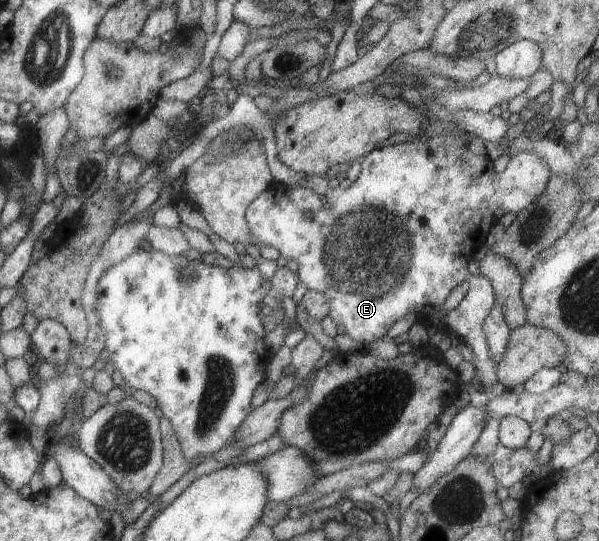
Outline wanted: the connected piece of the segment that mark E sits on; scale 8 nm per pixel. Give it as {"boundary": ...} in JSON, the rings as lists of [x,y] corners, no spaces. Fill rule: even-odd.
{"boundary":[[[448,131],[448,133],[442,133],[442,135],[434,135],[426,140],[419,141],[417,137],[412,137],[411,141],[406,141],[400,144],[394,144],[390,146],[374,148],[369,151],[361,160],[361,170],[355,181],[346,189],[336,187],[328,189],[324,193],[324,199],[316,191],[304,186],[304,185],[286,185],[282,182],[272,181],[268,189],[265,189],[250,202],[250,205],[245,209],[246,225],[248,225],[248,231],[252,235],[252,243],[256,247],[258,245],[270,245],[274,249],[280,252],[280,255],[286,259],[293,259],[297,265],[298,270],[295,272],[298,275],[298,282],[304,285],[305,290],[320,291],[324,297],[326,297],[326,303],[328,303],[328,317],[332,319],[335,325],[342,327],[344,333],[358,341],[358,343],[366,348],[369,343],[382,337],[386,334],[386,331],[392,327],[392,324],[397,319],[404,317],[408,311],[414,311],[417,316],[417,320],[425,320],[426,325],[430,329],[434,330],[435,325],[440,325],[444,329],[444,334],[456,335],[458,340],[461,340],[464,344],[470,346],[470,351],[474,354],[472,357],[471,365],[473,366],[473,376],[480,385],[482,385],[485,391],[489,390],[494,383],[497,382],[495,364],[496,361],[493,356],[490,355],[482,326],[492,309],[492,305],[495,302],[495,295],[490,285],[490,281],[484,276],[472,275],[468,272],[466,264],[471,258],[474,258],[482,251],[482,244],[486,239],[486,235],[489,233],[490,227],[493,226],[497,217],[494,215],[496,209],[508,213],[518,213],[522,211],[524,207],[528,207],[546,187],[548,179],[551,177],[550,169],[546,167],[546,163],[530,153],[530,151],[520,151],[520,153],[512,154],[505,167],[504,171],[497,173],[492,167],[492,161],[486,157],[485,154],[476,155],[472,153],[469,148],[469,143],[464,140],[462,135],[458,135],[457,131]],[[461,281],[466,281],[469,288],[464,295],[463,299],[456,305],[451,311],[446,311],[442,315],[436,315],[437,311],[442,311],[442,303],[444,299],[455,285],[458,285]]]}

